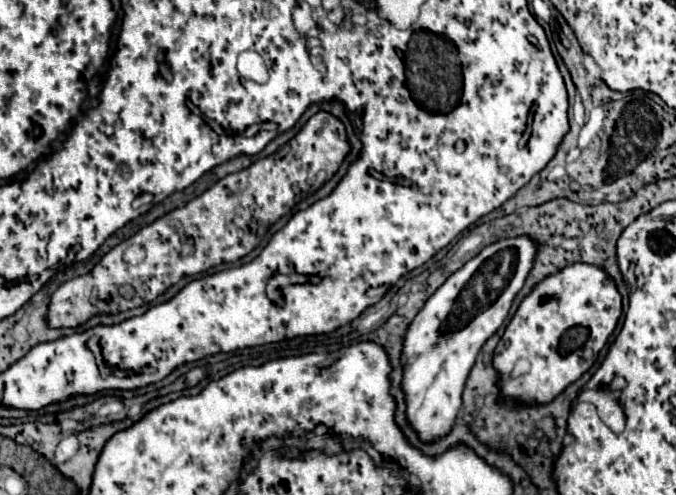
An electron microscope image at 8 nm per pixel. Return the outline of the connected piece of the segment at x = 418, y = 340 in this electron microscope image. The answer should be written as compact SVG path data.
M526 235L496 241L452 273L444 285L426 301L410 323L404 339L404 379L406 413L422 441L446 435L456 423L462 389L470 367L482 345L498 331L510 313L512 301L524 287L534 267L538 243Z

